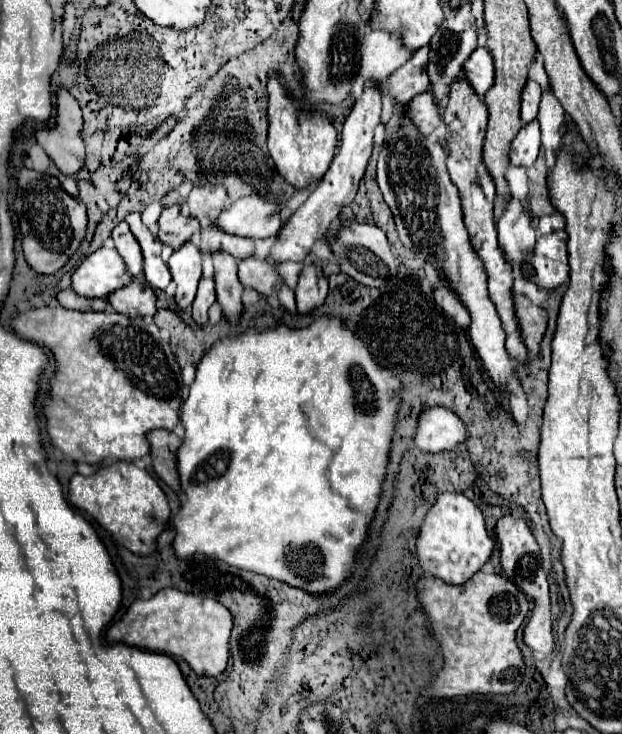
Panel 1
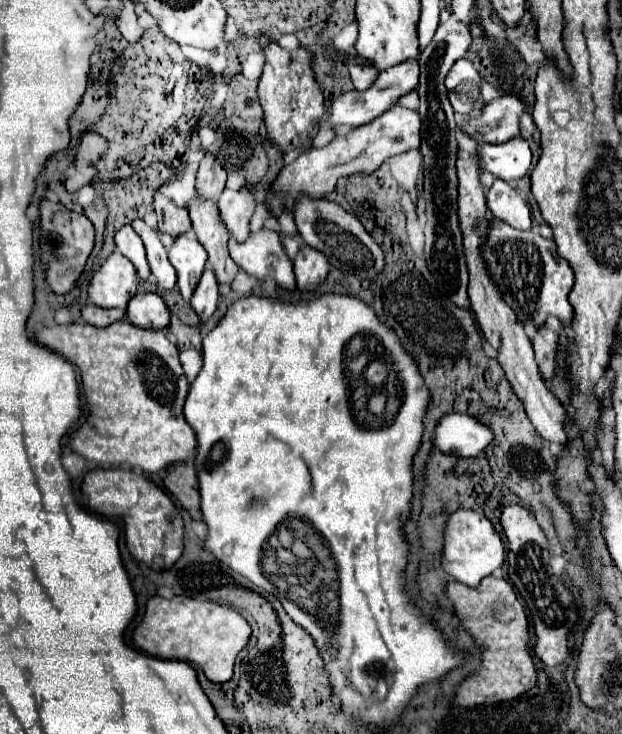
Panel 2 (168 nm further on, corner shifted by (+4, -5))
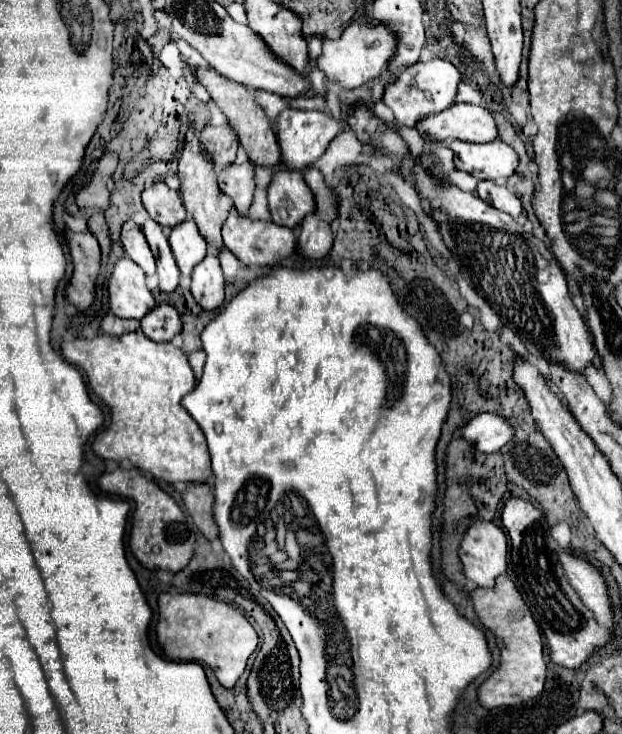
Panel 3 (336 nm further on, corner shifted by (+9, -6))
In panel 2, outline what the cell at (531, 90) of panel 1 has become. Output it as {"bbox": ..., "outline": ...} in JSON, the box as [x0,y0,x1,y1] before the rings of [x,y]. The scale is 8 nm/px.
{"bbox":[459,94,527,144],"outline":[[[507,94],[485,104],[483,114],[479,118],[465,116],[463,120],[459,120],[459,128],[477,140],[481,136],[481,126],[483,126],[485,142],[499,144],[519,136],[519,118],[525,112],[527,104],[519,96]]]}

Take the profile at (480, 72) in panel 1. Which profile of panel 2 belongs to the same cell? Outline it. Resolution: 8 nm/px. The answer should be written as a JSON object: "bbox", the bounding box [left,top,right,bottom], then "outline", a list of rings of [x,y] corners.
{"bbox":[445,58,483,114],"outline":[[[469,58],[457,60],[445,78],[453,110],[459,114],[469,114],[475,108],[481,108],[481,84],[483,74],[479,72],[479,68],[475,68],[475,64]]]}

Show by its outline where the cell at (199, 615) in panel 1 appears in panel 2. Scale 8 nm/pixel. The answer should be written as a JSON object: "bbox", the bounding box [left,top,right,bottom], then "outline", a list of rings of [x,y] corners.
{"bbox":[131,596,251,682],"outline":[[[155,596],[149,600],[143,620],[133,630],[131,640],[139,650],[145,650],[155,658],[197,664],[211,682],[227,682],[233,674],[235,656],[245,648],[249,636],[251,628],[247,620],[229,606],[185,596],[173,596],[171,600]]]}

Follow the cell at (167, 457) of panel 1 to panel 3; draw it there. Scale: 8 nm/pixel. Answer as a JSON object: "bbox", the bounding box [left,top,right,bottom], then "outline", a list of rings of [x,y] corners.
{"bbox":[182,483,218,541],"outline":[[[188,483],[188,489],[182,493],[184,505],[188,513],[192,515],[196,527],[202,531],[202,535],[212,541],[218,537],[218,527],[214,521],[212,529],[212,505],[214,505],[214,495],[206,483]]]}

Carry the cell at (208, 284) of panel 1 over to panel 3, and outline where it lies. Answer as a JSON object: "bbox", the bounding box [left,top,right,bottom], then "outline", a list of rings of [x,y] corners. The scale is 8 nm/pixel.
{"bbox":[190,255,224,311],"outline":[[[206,255],[204,261],[194,267],[190,291],[204,311],[214,311],[224,303],[224,275],[218,255]]]}

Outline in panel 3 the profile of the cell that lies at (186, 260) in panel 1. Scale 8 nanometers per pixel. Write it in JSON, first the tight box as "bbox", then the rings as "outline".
{"bbox":[170,217,206,281],"outline":[[[190,217],[172,229],[170,247],[182,271],[182,279],[188,281],[194,265],[206,257],[206,239],[198,233],[198,227]]]}

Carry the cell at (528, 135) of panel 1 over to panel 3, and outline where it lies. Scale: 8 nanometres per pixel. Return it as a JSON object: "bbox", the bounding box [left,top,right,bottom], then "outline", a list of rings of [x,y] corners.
{"bbox":[448,139,518,179],"outline":[[[500,139],[482,145],[452,141],[448,147],[454,151],[456,169],[466,171],[478,179],[510,177],[518,167],[516,151]]]}

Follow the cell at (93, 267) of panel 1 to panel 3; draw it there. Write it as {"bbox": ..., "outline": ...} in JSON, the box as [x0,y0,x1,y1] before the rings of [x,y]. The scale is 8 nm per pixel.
{"bbox":[110,257,156,319],"outline":[[[122,257],[110,275],[110,311],[124,319],[142,319],[156,307],[152,291],[146,287],[144,271],[128,257]]]}

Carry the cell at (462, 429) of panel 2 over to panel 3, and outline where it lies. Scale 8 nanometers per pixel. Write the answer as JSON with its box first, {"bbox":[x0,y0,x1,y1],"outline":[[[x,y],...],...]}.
{"bbox":[462,413,514,453],"outline":[[[480,413],[466,427],[462,427],[462,435],[478,451],[482,451],[482,453],[496,453],[510,439],[514,439],[514,427],[502,415]]]}

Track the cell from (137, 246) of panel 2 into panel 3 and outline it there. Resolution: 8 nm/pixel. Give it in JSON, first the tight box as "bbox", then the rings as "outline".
{"bbox":[122,219,156,275],"outline":[[[128,219],[122,225],[122,245],[124,245],[128,257],[134,263],[138,263],[146,275],[156,273],[156,261],[154,261],[154,255],[150,251],[150,245],[142,233],[142,227],[138,223],[134,223],[132,219]]]}

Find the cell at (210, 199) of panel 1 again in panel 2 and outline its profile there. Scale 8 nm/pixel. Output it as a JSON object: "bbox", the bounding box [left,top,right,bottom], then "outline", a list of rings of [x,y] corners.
{"bbox":[195,154,227,200],"outline":[[[207,154],[201,160],[197,172],[197,182],[195,182],[197,196],[203,196],[205,200],[217,200],[225,190],[225,180],[227,180],[227,172],[211,154]]]}

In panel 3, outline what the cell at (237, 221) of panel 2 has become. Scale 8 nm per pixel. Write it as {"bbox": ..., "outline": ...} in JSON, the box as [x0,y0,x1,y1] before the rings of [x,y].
{"bbox":[218,161,256,215],"outline":[[[250,161],[242,163],[242,165],[236,165],[236,163],[226,165],[218,173],[218,185],[226,195],[230,195],[238,213],[248,215],[248,207],[252,203],[254,189],[256,189],[254,165]]]}

